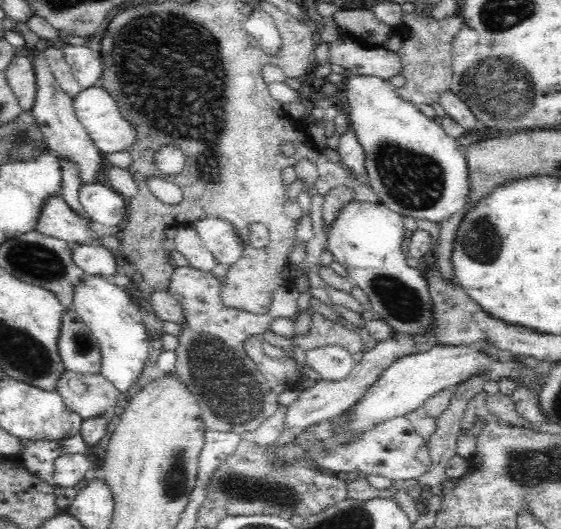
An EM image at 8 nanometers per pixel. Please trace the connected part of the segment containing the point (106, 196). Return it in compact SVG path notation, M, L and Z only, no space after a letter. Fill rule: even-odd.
M102 182L84 183L78 189L78 200L88 217L98 224L116 226L126 217L123 197Z

